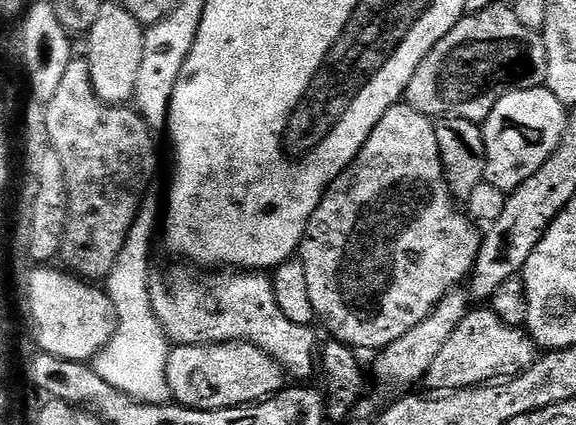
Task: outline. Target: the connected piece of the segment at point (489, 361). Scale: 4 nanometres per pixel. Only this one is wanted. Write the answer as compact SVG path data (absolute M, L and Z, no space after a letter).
M491 307L477 308L480 308L477 312L476 309L468 311L454 334L450 334L450 342L446 342L438 358L434 358L434 366L430 366L426 377L426 384L432 387L429 389L479 388L481 384L490 384L501 378L521 376L536 364L538 345L524 328L515 328L502 322L502 318L498 318Z

